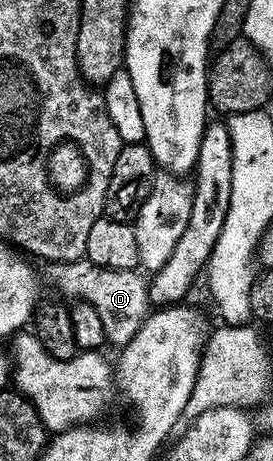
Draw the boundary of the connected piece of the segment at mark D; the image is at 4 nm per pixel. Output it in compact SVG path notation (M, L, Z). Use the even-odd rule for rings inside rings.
M86 260L52 262L46 269L48 276L59 285L60 292L68 294L68 299L82 300L93 304L93 308L97 308L97 313L101 316L101 324L105 324L107 342L115 345L116 348L122 348L129 340L133 340L133 336L139 331L152 309L148 279L138 269L101 268Z

